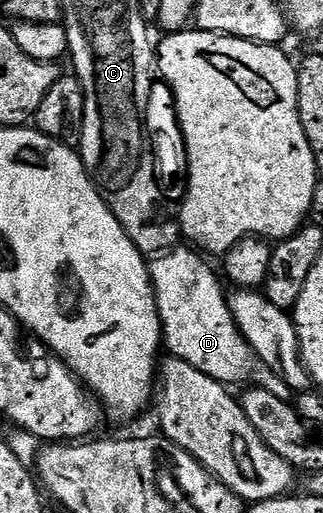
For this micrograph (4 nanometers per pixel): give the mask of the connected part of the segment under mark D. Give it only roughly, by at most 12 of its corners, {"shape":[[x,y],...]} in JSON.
{"shape":[[190,247],[148,263],[164,347],[223,385],[292,403]]}

